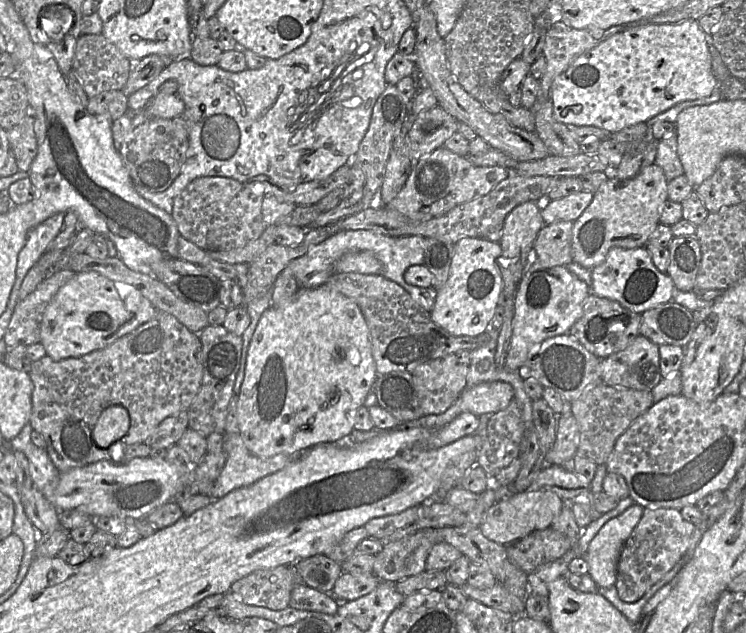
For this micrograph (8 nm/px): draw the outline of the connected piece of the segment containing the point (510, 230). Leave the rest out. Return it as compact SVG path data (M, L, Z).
M534 201L519 204L507 214L499 241L502 252L497 259L503 278L502 300L506 296L515 295L519 282L526 272L526 265L534 257L533 245L539 231L544 225L541 209Z

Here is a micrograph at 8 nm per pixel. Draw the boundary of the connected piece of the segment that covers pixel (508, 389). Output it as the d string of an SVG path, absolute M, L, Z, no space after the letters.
M489 381L465 388L458 397L458 401L461 409L460 413L469 412L480 416L504 410L513 398L514 389L509 383L503 381Z

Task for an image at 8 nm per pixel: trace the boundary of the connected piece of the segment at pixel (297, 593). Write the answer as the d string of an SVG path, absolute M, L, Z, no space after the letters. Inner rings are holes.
M300 583L292 589L289 606L298 610L335 614L339 602L332 594L314 589L305 583Z

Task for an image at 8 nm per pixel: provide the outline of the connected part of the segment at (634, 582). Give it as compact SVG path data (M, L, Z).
M645 508L642 517L624 543L617 565L615 587L620 599L634 603L683 558L695 525L683 519L675 508Z

